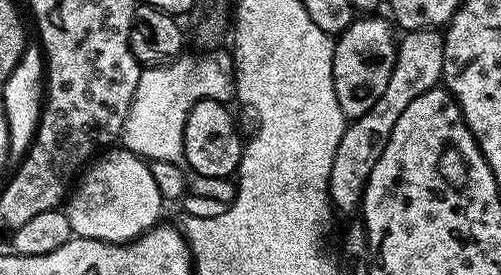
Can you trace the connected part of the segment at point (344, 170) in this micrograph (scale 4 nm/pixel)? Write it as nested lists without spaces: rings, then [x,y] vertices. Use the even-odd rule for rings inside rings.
[[[423,28],[413,32],[404,32],[396,45],[396,61],[390,74],[390,82],[386,82],[386,90],[382,98],[374,102],[374,106],[361,120],[353,120],[347,125],[345,133],[338,142],[338,150],[334,152],[334,162],[330,166],[330,186],[328,195],[337,213],[352,212],[364,202],[364,191],[370,182],[370,174],[374,166],[378,166],[378,158],[382,158],[382,150],[390,142],[390,134],[394,130],[394,122],[402,118],[402,110],[414,102],[431,88],[437,87],[444,78],[444,32],[434,28]]]

